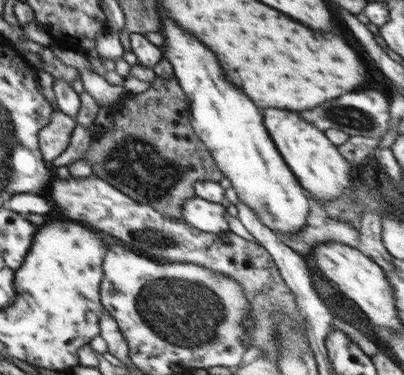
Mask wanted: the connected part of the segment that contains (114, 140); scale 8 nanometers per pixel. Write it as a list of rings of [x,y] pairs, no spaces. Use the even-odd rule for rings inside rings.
[[[156,76],[156,79],[151,83],[150,88],[144,93],[134,93],[126,92],[120,97],[120,101],[114,107],[111,108],[111,121],[113,122],[112,127],[109,130],[102,130],[99,135],[94,136],[92,142],[90,143],[90,149],[86,151],[83,155],[83,160],[87,161],[92,165],[93,174],[100,179],[106,179],[106,181],[113,185],[116,189],[122,190],[122,193],[128,195],[138,201],[141,204],[151,205],[154,209],[157,209],[161,214],[164,214],[166,217],[172,217],[179,220],[183,220],[182,217],[182,204],[193,198],[195,196],[194,184],[196,181],[208,180],[208,181],[222,181],[225,175],[222,173],[221,169],[218,169],[218,166],[213,161],[213,157],[210,154],[210,151],[205,147],[205,145],[200,141],[197,133],[193,130],[193,127],[190,123],[190,106],[187,101],[186,94],[183,93],[176,77],[171,79],[162,79],[162,77]]]

